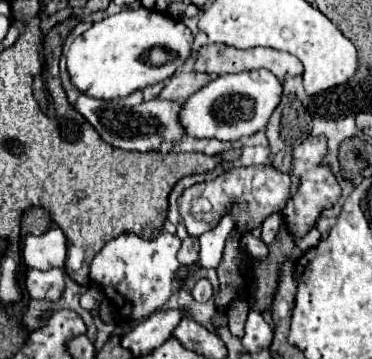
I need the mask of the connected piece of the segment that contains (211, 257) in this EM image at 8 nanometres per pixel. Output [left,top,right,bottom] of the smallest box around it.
[196,211,234,267]

